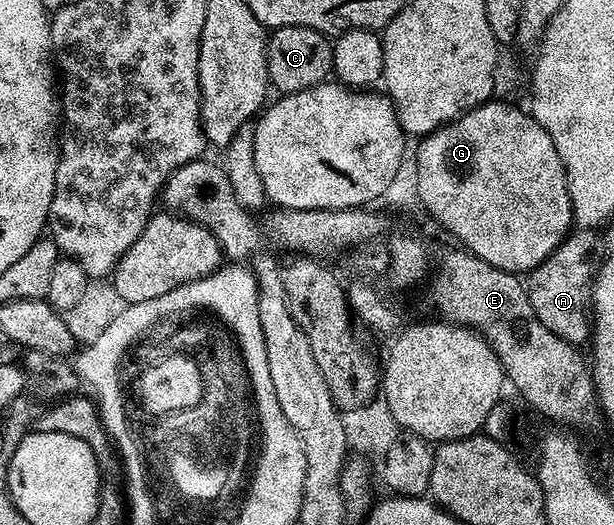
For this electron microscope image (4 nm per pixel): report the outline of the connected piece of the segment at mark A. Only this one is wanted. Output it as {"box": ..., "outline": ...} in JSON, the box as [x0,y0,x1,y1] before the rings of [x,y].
{"box":[527,228,598,346],"outline":[[[574,228],[561,246],[543,263],[536,265],[527,277],[531,307],[539,323],[568,345],[584,346],[584,341],[586,344],[591,337],[591,278],[598,253],[598,234],[591,229]]]}

